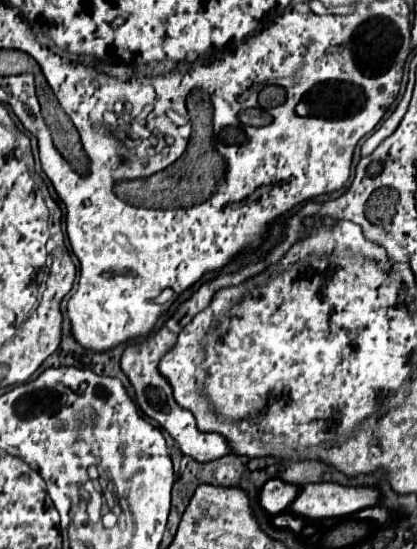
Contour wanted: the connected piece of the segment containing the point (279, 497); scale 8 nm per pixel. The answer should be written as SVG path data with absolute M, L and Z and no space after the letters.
M270 479L262 485L258 493L258 505L266 515L278 515L288 507L290 501L294 501L298 491L300 487L288 485L280 479Z

